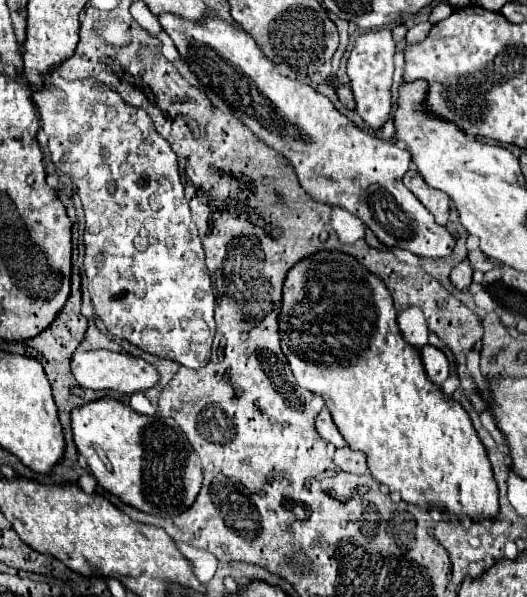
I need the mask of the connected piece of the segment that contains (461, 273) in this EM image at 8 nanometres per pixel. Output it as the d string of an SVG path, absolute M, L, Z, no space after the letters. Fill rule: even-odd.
M463 260L463 262L457 264L455 270L451 272L451 284L453 284L457 290L465 290L465 288L469 288L469 284L471 284L471 274L473 274L473 270L471 270L469 262Z

